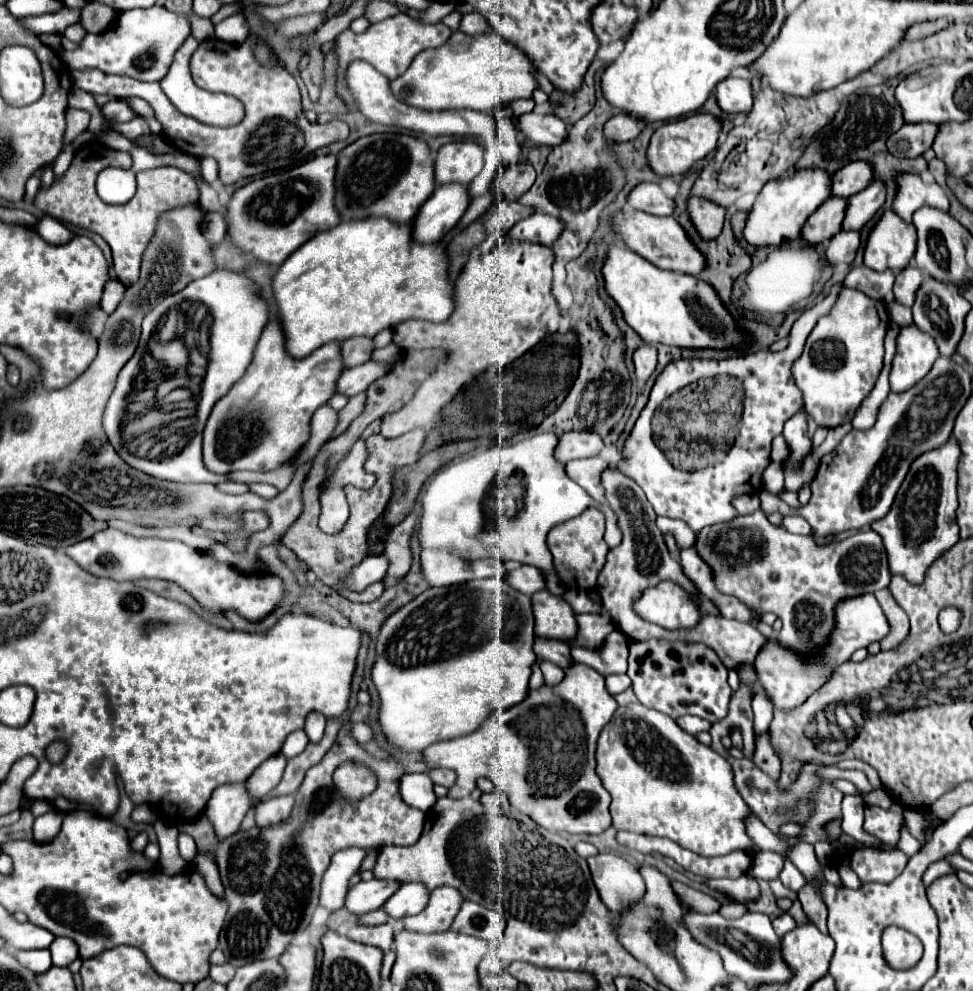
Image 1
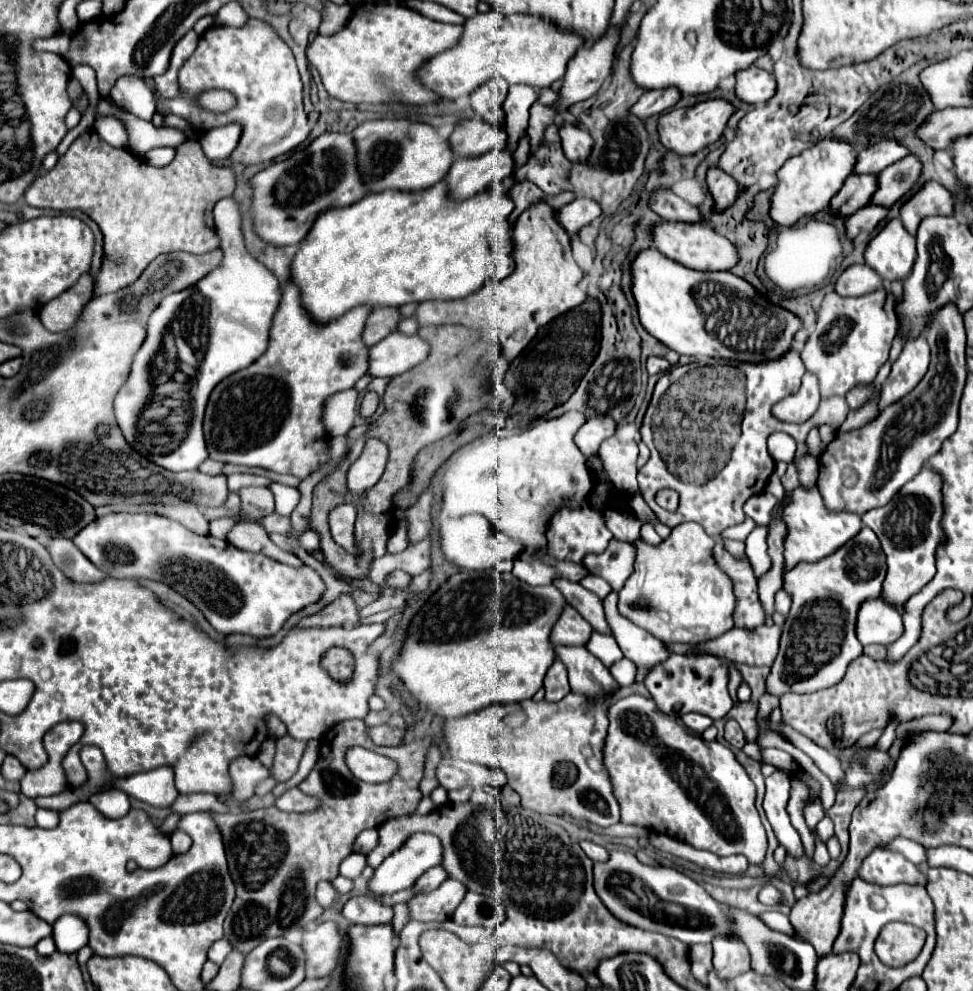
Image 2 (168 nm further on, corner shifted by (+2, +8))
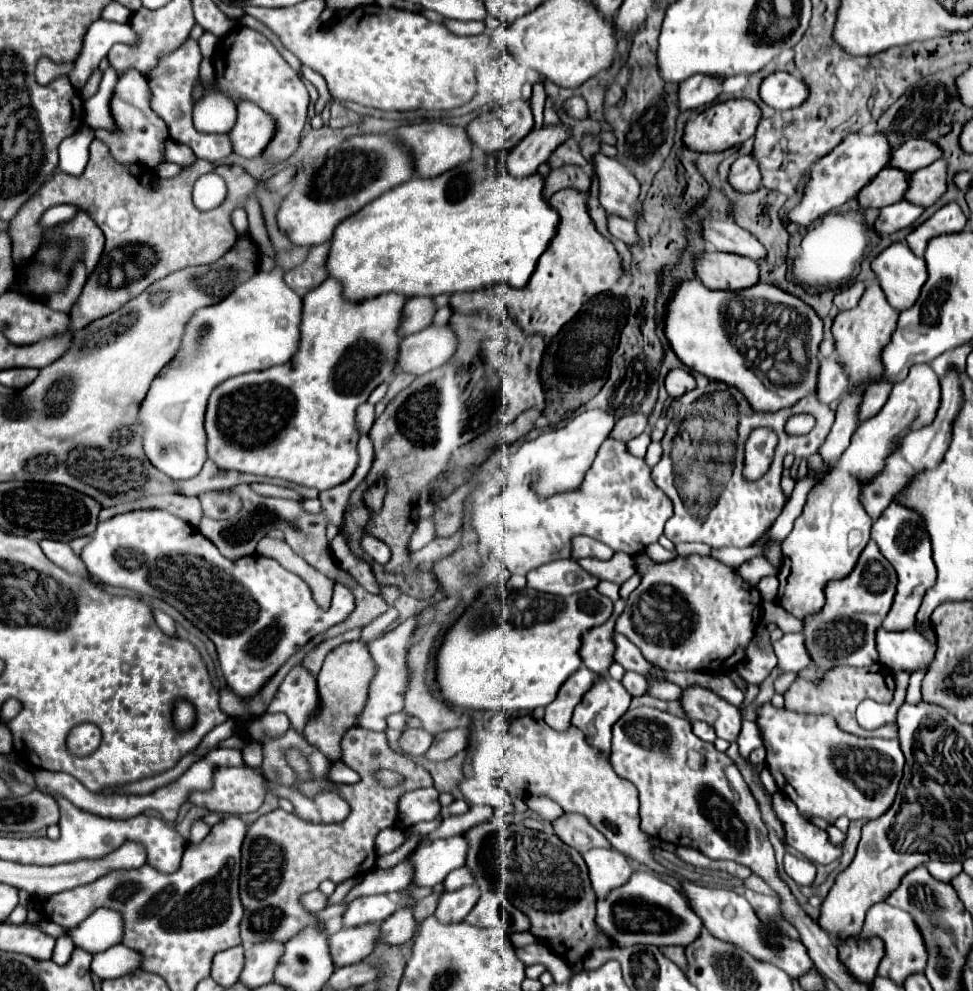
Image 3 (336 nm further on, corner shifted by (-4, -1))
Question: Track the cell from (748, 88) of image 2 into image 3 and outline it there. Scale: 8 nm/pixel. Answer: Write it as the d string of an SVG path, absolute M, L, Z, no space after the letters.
M773 72L761 84L761 98L775 110L789 110L801 106L809 98L809 88L803 78L789 72Z

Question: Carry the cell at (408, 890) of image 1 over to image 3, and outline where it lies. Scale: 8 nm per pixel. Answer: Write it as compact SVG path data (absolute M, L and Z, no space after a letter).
M463 866L459 870L453 870L447 878L445 878L445 890L457 890L463 888L467 884L473 884L473 874L469 874L469 868Z

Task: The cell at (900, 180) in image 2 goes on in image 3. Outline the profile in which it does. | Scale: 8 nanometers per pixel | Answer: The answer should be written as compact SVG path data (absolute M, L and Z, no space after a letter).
M939 158L937 162L911 174L905 200L917 206L933 206L947 190L947 162Z

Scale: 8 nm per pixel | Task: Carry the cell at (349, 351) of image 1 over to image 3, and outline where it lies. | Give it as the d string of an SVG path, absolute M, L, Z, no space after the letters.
M411 298L405 304L403 310L403 322L401 322L401 332L405 336L415 334L429 326L435 316L435 302L433 298Z

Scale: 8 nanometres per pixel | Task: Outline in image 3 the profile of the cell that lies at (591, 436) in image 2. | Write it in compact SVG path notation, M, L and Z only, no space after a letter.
M627 414L627 416L617 420L617 424L611 432L611 438L629 442L631 438L639 436L647 426L649 426L649 416L647 414Z

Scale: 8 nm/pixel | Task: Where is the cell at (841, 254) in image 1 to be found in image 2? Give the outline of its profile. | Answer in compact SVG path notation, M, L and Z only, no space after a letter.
M865 205L857 213L845 219L845 235L849 241L853 241L859 233L869 233L873 231L881 219L885 219L887 209L879 205Z

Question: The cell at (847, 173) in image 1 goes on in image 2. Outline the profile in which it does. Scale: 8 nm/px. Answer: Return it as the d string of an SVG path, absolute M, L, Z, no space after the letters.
M881 141L875 147L869 147L857 155L857 161L853 165L853 173L867 173L867 175L877 175L883 171L887 165L903 159L909 155L909 151L897 143L897 141Z

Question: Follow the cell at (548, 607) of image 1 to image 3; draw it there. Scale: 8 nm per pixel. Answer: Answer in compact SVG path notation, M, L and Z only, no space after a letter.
M619 598L613 603L613 614L607 624L597 626L583 636L583 646L581 646L583 664L597 674L605 674L609 666L615 662L615 642L613 641L615 620L625 606L626 601Z

